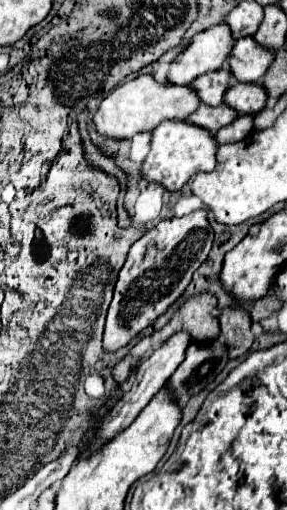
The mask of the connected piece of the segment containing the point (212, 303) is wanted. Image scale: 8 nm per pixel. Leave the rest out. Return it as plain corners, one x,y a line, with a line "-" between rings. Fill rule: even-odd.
211,293
191,297
171,321
185,323
181,331
187,331
193,341
213,341
219,337
219,311
217,299

